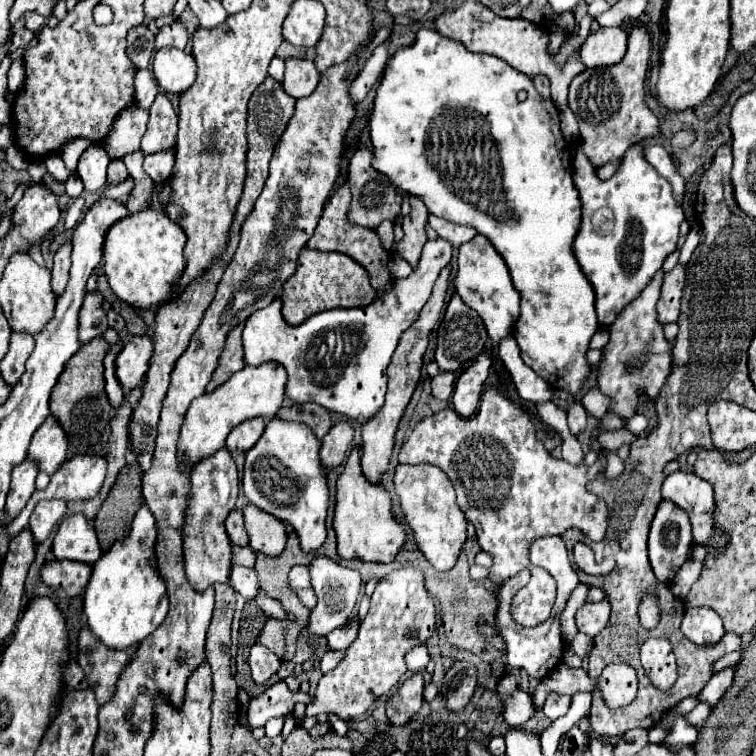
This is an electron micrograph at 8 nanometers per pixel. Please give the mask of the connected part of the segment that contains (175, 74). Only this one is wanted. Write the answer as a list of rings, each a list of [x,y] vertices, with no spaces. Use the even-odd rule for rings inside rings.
[[[163,47],[155,53],[153,75],[165,93],[183,93],[195,81],[197,75],[195,57],[181,49]]]

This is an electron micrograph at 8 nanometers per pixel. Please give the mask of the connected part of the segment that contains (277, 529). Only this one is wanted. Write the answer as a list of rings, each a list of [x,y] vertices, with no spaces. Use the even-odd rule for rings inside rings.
[[[255,505],[243,507],[243,513],[249,533],[249,547],[255,553],[265,553],[271,557],[281,555],[287,543],[287,525]]]

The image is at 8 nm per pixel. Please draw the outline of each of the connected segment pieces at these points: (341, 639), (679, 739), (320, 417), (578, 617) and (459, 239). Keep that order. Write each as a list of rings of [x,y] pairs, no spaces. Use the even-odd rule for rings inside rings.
[[[353,619],[349,629],[341,629],[339,627],[339,629],[331,631],[331,635],[327,635],[329,649],[337,651],[337,649],[343,649],[343,647],[349,647],[355,641],[355,637],[357,637],[357,623],[359,623],[359,619]]]
[[[679,717],[673,725],[673,731],[665,737],[663,745],[667,745],[671,751],[679,751],[681,747],[687,747],[687,745],[693,745],[697,739],[697,729],[691,727],[685,717]]]
[[[301,403],[301,405],[289,405],[289,407],[283,407],[279,413],[277,413],[279,419],[289,419],[289,421],[299,421],[299,423],[305,423],[313,429],[315,437],[317,439],[323,439],[327,435],[327,431],[333,427],[333,421],[331,421],[331,413],[317,405],[317,403]]]
[[[605,599],[599,603],[585,603],[575,613],[575,623],[579,633],[585,633],[589,637],[595,637],[597,633],[601,633],[603,627],[607,625],[609,613],[611,613],[611,605]]]
[[[429,215],[429,223],[439,233],[439,237],[451,241],[453,247],[459,247],[477,235],[477,231],[469,225],[455,225],[455,223],[441,219],[441,217],[435,217],[435,215]]]

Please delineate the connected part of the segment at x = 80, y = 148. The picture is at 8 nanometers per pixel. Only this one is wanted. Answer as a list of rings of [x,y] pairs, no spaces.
[[[76,139],[72,141],[69,145],[63,147],[61,153],[58,153],[58,155],[61,158],[79,157],[79,154],[81,154],[84,150],[86,150],[90,146],[94,145],[97,144],[94,144],[87,140]]]

